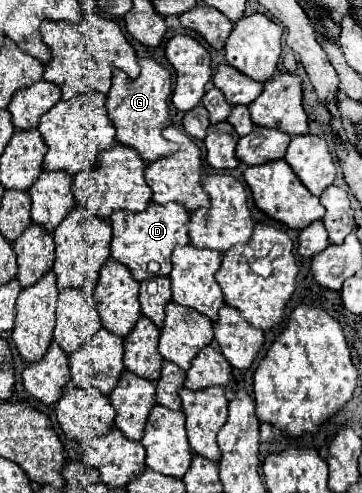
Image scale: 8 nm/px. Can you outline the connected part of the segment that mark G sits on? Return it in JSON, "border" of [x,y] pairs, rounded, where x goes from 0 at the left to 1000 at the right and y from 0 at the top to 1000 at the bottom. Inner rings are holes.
{"border":[[[384,120],[384,132],[390,152],[367,164],[340,144],[312,144],[312,172],[296,189],[296,233],[323,262],[318,282],[334,294],[367,298],[401,331],[423,331],[423,323],[445,323],[489,306],[483,290],[445,278],[450,258],[472,249],[461,217],[461,201],[472,193],[472,148],[423,120]]]}

